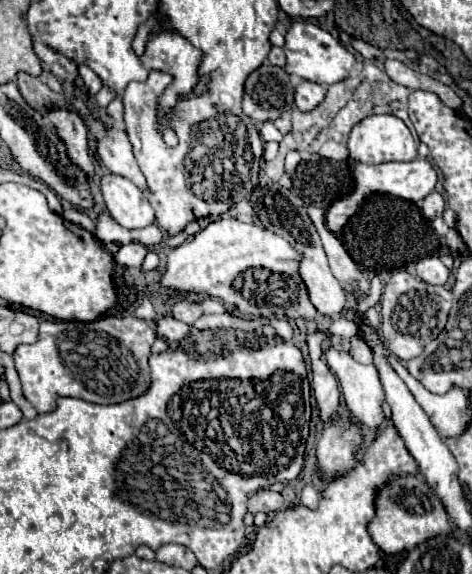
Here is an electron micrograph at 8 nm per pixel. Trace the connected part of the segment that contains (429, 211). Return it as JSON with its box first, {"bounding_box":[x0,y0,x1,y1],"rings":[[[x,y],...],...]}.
{"bounding_box":[423,192,445,220],"rings":[[[431,192],[425,200],[423,200],[423,216],[433,220],[435,216],[441,216],[445,210],[445,198],[439,192]]]}

